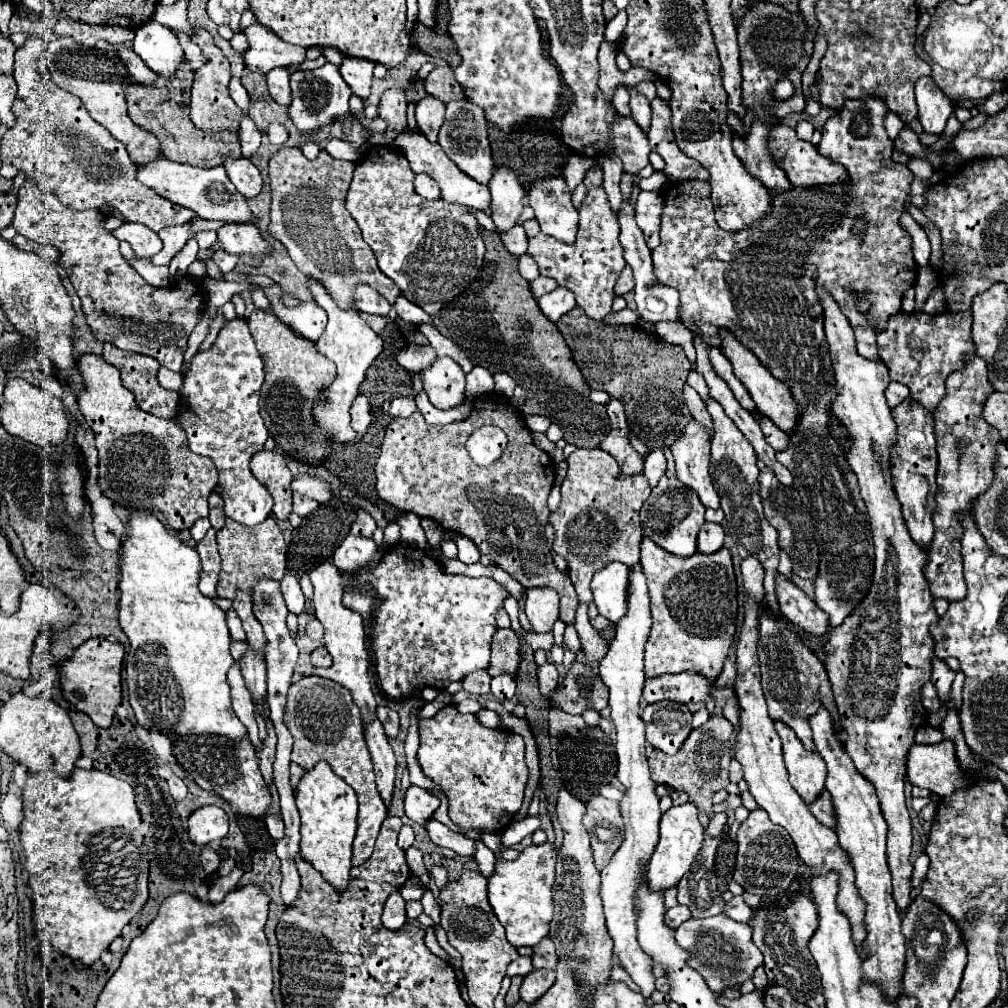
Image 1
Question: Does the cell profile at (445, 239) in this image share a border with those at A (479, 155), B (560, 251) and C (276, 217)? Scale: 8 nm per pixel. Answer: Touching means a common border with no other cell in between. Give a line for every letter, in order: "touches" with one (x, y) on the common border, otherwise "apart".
A: apart
B: apart
C: touches (363, 237)

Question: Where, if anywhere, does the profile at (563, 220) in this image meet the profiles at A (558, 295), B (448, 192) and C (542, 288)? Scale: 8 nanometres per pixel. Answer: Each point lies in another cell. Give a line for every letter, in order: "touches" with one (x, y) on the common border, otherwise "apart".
A: apart
B: apart
C: apart

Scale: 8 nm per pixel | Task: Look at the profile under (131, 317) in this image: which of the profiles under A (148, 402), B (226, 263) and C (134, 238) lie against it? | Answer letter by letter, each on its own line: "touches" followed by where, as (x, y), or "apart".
A: touches (132, 351)
B: apart
C: touches (115, 237)

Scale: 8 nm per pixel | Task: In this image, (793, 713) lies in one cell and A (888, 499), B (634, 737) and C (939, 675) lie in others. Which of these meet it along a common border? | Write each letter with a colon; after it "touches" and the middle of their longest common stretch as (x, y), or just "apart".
A: touches (831, 688)
B: apart
C: apart

